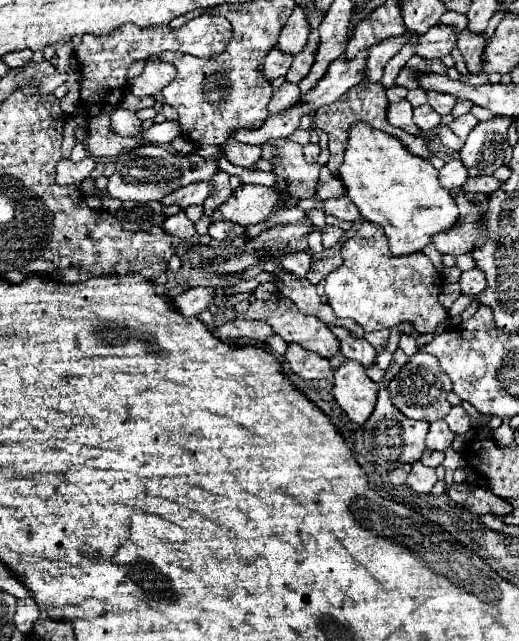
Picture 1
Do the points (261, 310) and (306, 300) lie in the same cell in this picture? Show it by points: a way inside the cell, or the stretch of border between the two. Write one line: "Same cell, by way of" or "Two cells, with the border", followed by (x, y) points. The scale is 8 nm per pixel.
Two cells, with the border (279, 292), (292, 299), (297, 304), (301, 313), (316, 317), (319, 321), (324, 322), (325, 325), (330, 326)

